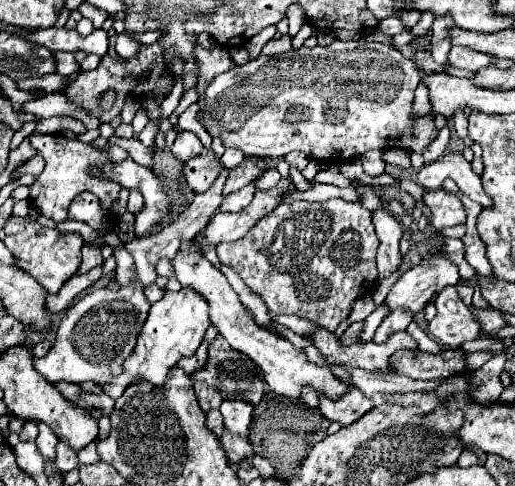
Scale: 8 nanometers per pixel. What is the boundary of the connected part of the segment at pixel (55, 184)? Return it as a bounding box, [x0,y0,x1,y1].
[29,134,122,222]

